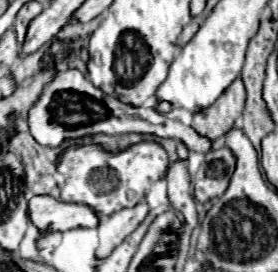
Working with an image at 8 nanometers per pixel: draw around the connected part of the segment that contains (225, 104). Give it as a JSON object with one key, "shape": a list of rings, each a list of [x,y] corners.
{"shape":[[[237,77],[223,91],[223,97],[219,97],[219,101],[215,101],[215,105],[211,105],[211,109],[203,109],[203,113],[193,115],[191,127],[197,133],[209,137],[211,141],[217,141],[233,127],[235,119],[243,111],[243,105],[245,105],[245,85],[243,85],[241,77]]]}

